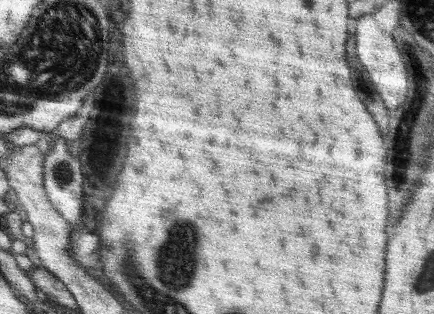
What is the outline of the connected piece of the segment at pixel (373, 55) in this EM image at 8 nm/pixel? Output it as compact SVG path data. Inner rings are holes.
M372 10L358 17L356 26L358 26L356 28L356 54L367 73L370 74L369 77L378 90L377 94L380 94L380 98L384 100L386 109L396 111L406 101L408 93L408 71L406 71L406 63L396 46L396 41L390 34L378 28L378 24L374 22Z

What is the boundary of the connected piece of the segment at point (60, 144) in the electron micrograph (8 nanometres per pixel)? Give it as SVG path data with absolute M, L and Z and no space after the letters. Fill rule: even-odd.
M57 137L52 146L39 146L43 149L42 171L44 171L44 191L48 201L72 226L82 224L84 210L80 206L80 198L84 204L84 184L82 170L78 168L78 160L70 155L66 148L67 139Z

